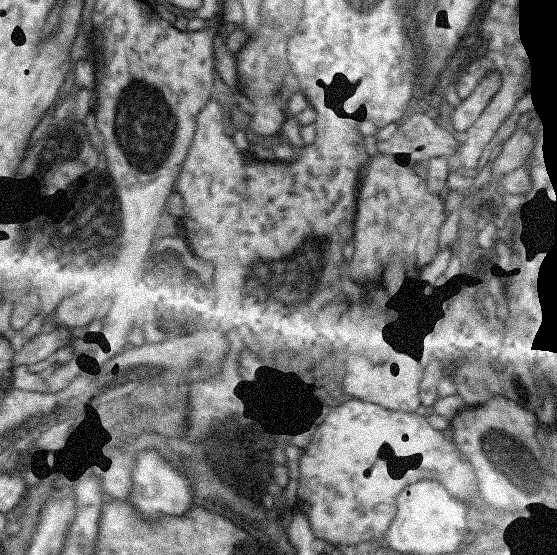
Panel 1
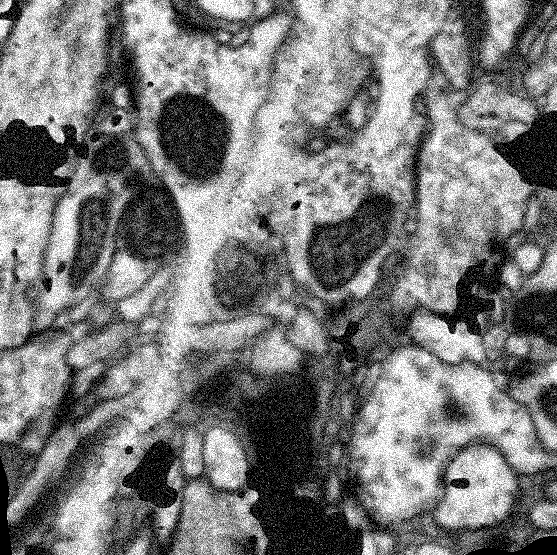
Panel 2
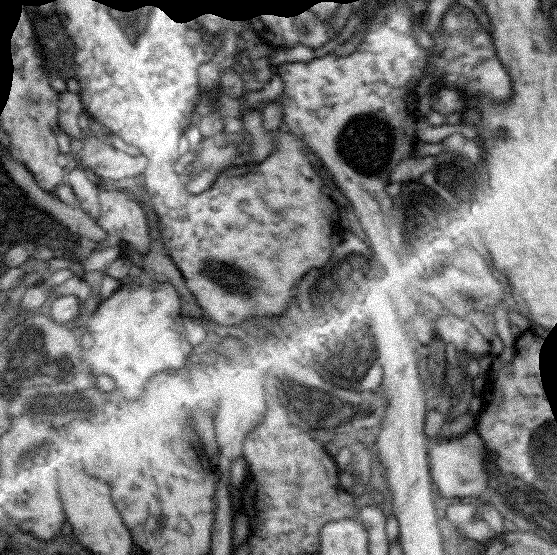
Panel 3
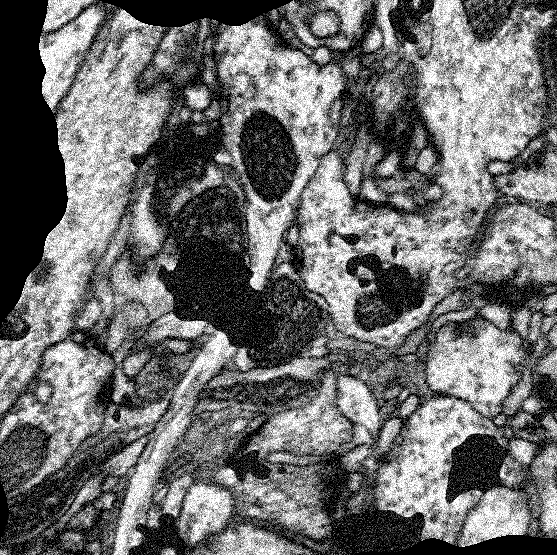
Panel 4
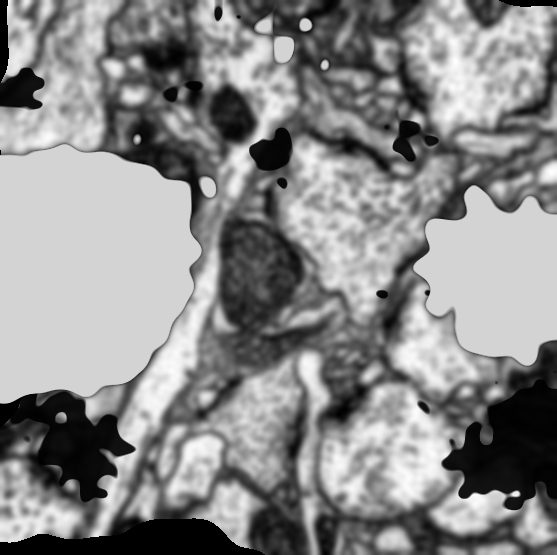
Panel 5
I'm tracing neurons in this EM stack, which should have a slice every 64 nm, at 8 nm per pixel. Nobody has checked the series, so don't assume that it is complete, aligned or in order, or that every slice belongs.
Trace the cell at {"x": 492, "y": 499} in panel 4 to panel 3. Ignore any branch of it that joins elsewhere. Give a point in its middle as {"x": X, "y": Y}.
{"x": 96, "y": 525}

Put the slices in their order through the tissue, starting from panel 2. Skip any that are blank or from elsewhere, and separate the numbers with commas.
2, 1, 4, 3, 5

